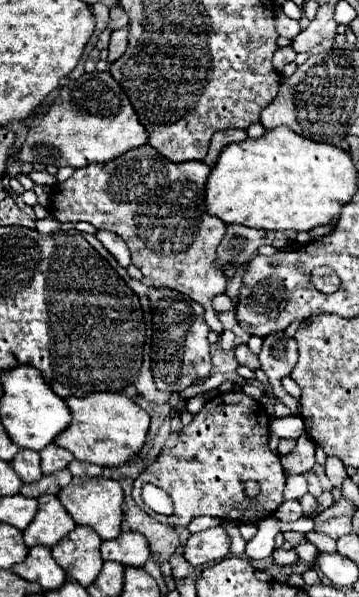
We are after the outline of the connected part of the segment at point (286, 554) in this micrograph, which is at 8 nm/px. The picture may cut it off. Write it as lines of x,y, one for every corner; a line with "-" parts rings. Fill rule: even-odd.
276,549
272,557
274,557
274,563
276,563
278,567
284,567
284,565
290,565
290,563
296,563
296,561
298,561
298,553
296,553
294,549
290,549
290,551

